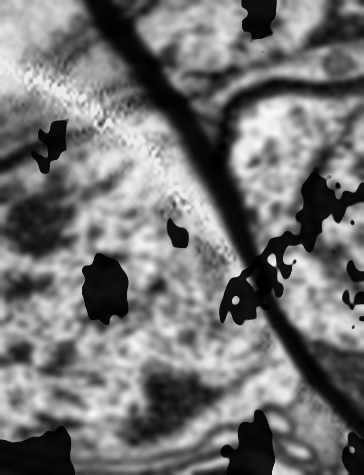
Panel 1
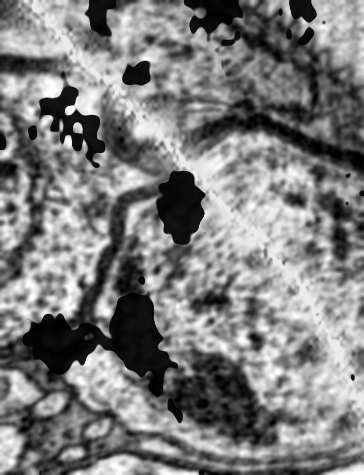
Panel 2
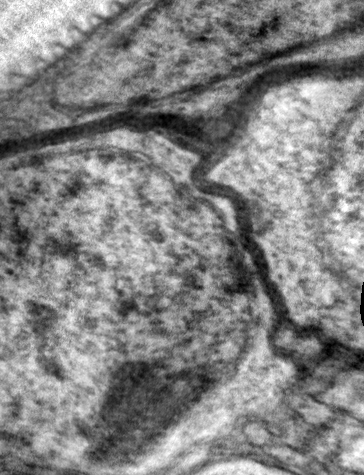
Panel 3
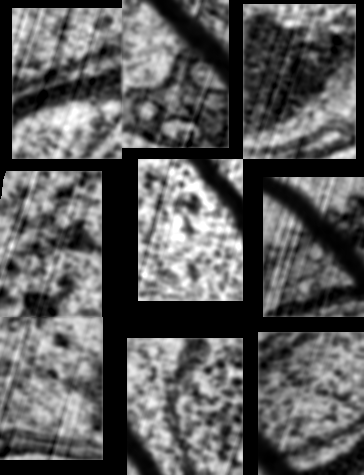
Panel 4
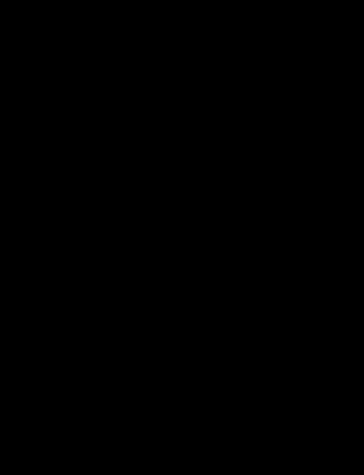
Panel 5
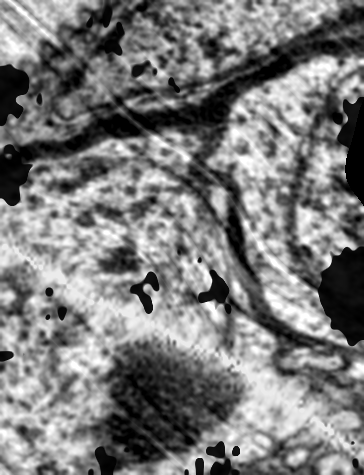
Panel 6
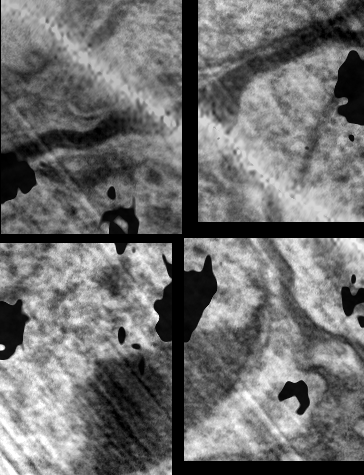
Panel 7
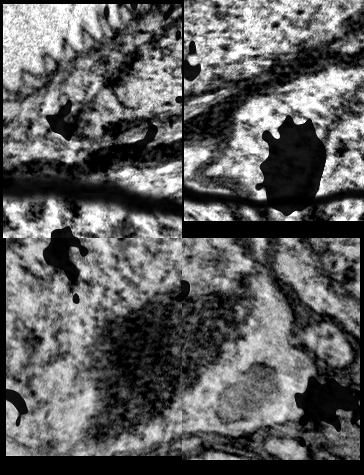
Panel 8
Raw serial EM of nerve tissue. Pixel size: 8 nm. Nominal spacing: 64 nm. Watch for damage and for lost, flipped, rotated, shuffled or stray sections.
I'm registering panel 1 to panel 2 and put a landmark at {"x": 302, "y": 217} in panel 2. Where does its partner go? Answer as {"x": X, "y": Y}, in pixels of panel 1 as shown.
{"x": 87, "y": 207}

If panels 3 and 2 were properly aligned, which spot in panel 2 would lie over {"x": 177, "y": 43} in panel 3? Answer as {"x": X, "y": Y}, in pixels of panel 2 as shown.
{"x": 204, "y": 55}

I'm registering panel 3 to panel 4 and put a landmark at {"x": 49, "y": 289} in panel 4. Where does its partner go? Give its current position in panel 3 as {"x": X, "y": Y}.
{"x": 49, "y": 297}

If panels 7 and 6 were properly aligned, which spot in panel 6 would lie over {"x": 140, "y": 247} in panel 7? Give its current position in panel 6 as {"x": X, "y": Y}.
{"x": 142, "y": 230}

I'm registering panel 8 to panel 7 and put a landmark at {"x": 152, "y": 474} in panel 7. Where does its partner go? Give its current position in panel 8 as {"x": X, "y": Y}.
{"x": 155, "y": 426}

